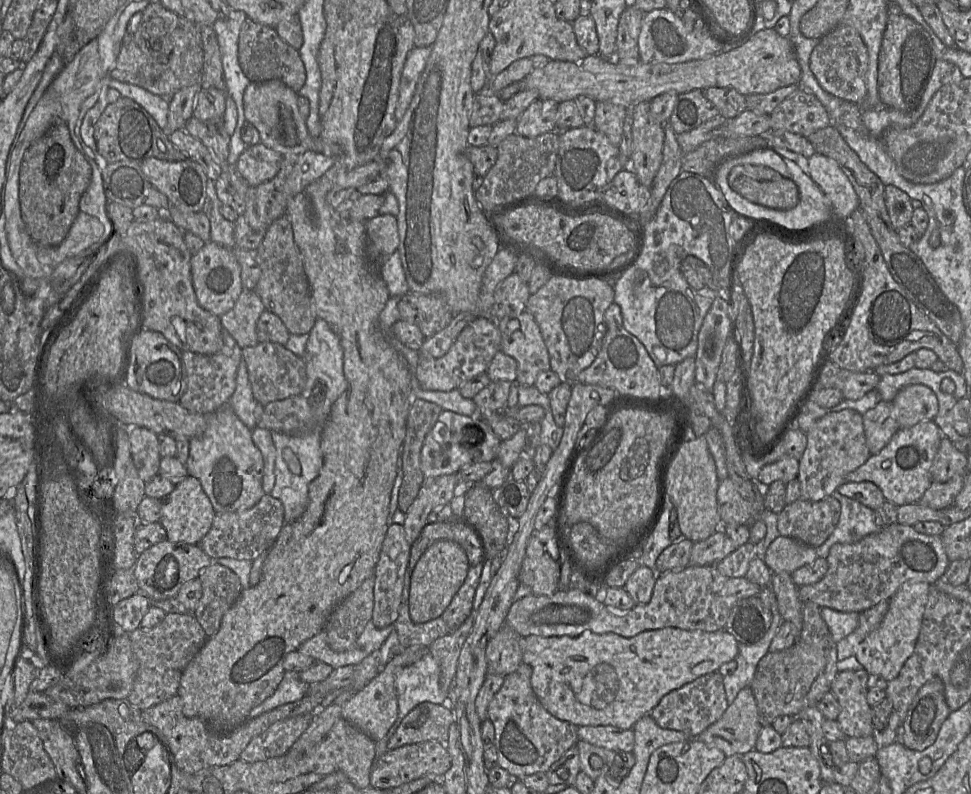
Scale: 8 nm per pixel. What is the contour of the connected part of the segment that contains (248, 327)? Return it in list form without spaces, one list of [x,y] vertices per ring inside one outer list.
[[[243,289],[234,307],[220,317],[222,327],[243,349],[259,343],[256,324],[265,310],[262,300],[254,290]]]

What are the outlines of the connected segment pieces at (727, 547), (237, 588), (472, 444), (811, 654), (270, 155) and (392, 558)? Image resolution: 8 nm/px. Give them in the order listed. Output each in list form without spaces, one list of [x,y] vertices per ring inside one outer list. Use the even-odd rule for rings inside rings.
[[[717,530],[705,540],[694,542],[689,565],[714,566],[735,550],[731,538],[723,530]]]
[[[217,563],[202,568],[198,579],[202,585],[202,597],[194,617],[207,637],[212,637],[219,631],[224,614],[239,598],[242,587],[232,570]]]
[[[443,410],[432,430],[425,437],[422,446],[420,468],[424,480],[456,474],[463,467],[472,464],[492,463],[497,459],[501,442],[502,440],[483,418],[464,416]]]
[[[813,602],[803,604],[803,626],[795,643],[782,651],[769,652],[759,661],[751,689],[756,699],[759,721],[768,726],[781,715],[798,717],[809,706],[815,706],[820,699],[831,690],[831,684],[838,673],[837,645],[829,628],[820,614],[821,608]]]
[[[262,143],[247,145],[235,166],[250,186],[271,180],[278,173],[283,155]]]
[[[390,524],[381,546],[379,558],[374,570],[373,610],[371,621],[376,628],[383,629],[393,625],[398,617],[404,574],[407,568],[410,544],[405,537],[404,527],[401,524]]]

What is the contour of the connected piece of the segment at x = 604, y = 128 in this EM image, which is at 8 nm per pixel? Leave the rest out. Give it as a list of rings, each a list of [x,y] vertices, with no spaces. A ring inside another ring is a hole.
[[[597,101],[593,127],[604,134],[610,143],[619,147],[623,123],[628,109],[607,101]]]

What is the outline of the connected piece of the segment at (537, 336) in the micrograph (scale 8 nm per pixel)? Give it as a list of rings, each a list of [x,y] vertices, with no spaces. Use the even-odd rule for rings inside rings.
[[[524,311],[495,324],[501,332],[501,351],[517,361],[516,383],[534,386],[538,375],[550,370],[550,356],[535,318]]]

